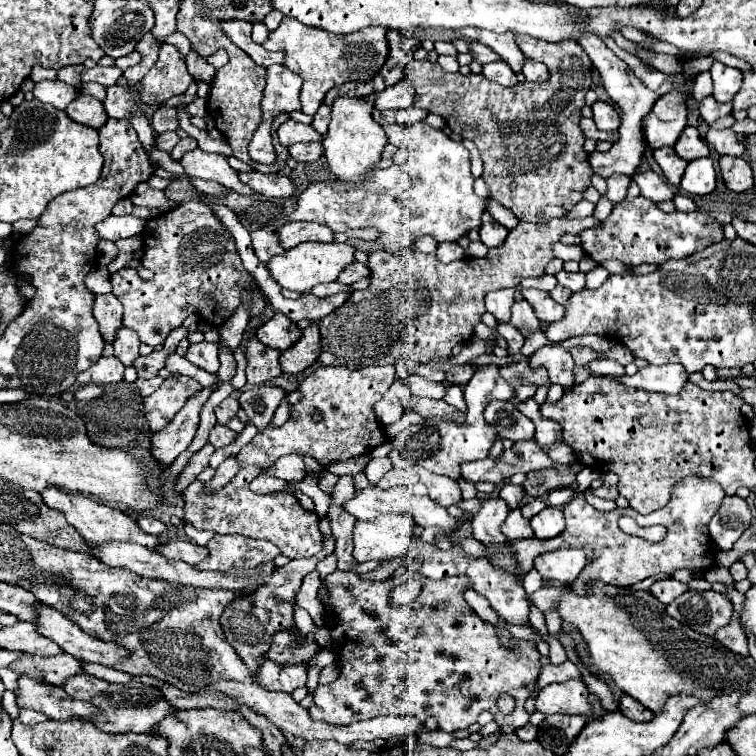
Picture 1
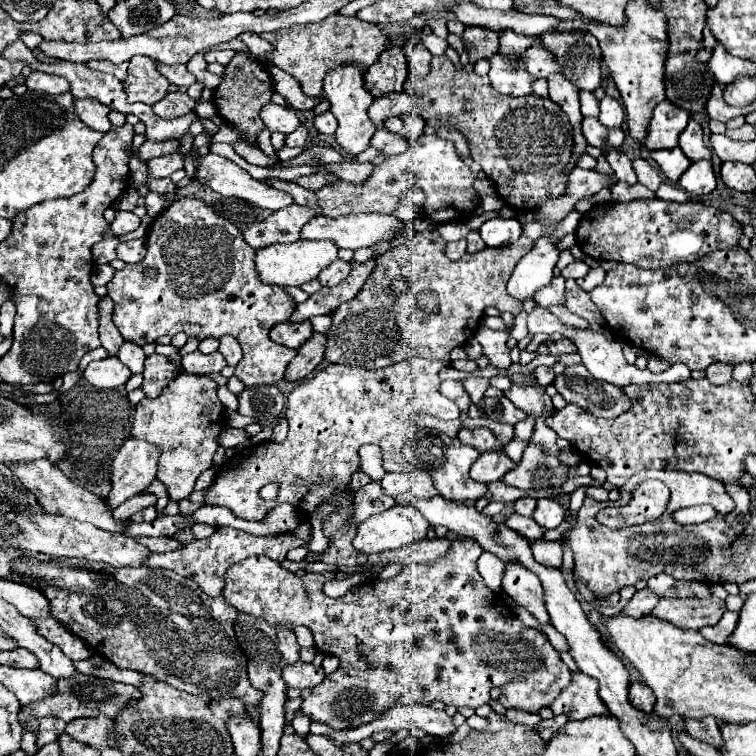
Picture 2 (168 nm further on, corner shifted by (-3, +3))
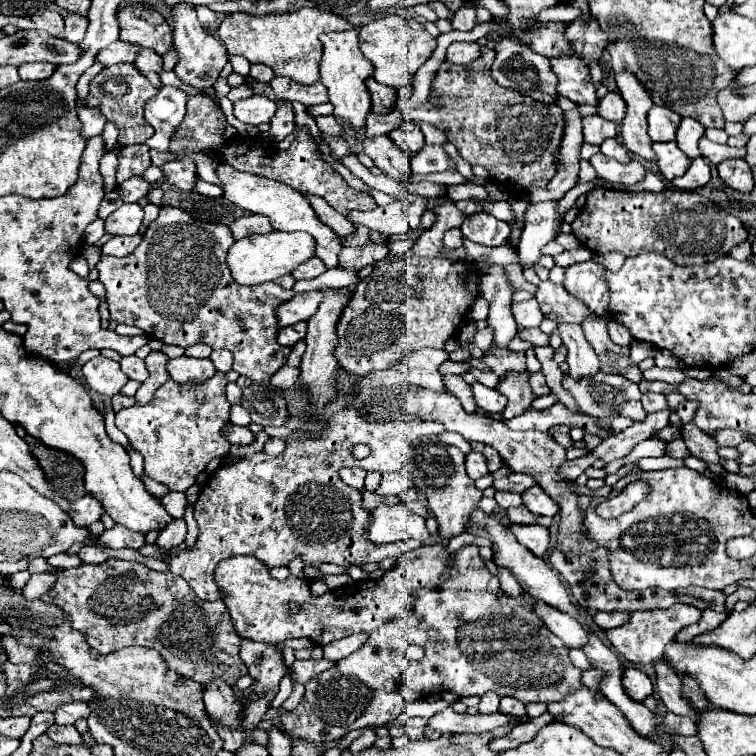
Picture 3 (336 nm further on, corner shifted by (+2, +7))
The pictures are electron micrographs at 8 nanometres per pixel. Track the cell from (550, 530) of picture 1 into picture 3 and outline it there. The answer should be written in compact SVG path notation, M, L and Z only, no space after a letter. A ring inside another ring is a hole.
M531 486L531 488L525 490L521 496L523 496L523 504L525 504L533 514L555 516L555 514L559 512L557 504L555 504L539 486Z

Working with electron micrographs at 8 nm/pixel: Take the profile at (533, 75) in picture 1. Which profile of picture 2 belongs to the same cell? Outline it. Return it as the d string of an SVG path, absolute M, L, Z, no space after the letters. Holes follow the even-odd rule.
M558 74L558 76L550 76L548 94L550 94L550 100L554 100L556 104L562 106L562 110L568 114L568 118L574 126L574 156L566 168L570 172L576 166L578 156L588 146L586 138L582 136L582 114L580 114L580 102L578 102L578 88L574 84L570 84L562 74Z

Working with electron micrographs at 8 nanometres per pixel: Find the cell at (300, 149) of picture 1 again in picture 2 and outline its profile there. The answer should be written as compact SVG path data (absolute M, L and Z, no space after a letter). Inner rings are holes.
M300 126L300 128L296 128L292 134L288 134L286 136L286 146L306 146L306 142L308 142L308 130L304 128L304 126Z

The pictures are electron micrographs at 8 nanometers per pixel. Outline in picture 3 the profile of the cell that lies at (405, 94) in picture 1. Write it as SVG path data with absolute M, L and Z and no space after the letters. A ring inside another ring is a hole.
M399 108L391 110L389 114L375 114L369 112L367 114L367 122L365 122L365 130L369 138L377 138L377 136L387 136L393 128L397 128L403 122L403 112Z

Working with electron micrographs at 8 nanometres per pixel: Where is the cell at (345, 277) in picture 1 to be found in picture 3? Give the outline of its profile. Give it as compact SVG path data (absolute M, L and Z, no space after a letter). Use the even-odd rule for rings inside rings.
M315 256L313 260L307 260L305 264L299 264L297 272L291 272L291 276L295 276L295 280L305 280L305 278L315 278L323 272L325 272L325 264Z

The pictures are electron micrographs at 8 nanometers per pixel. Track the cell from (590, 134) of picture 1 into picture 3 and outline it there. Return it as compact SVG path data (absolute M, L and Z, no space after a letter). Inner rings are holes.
M597 114L587 116L587 118L583 118L583 136L585 136L585 142L601 146L603 140L617 136L617 124L609 122Z

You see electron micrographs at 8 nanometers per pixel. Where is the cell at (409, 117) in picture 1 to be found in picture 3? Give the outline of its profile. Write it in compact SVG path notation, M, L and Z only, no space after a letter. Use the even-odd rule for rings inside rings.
M405 120L398 128L401 129L398 138L393 141L407 158L413 158L413 152L419 152L419 148L425 144L423 132L419 130L417 124L411 120Z

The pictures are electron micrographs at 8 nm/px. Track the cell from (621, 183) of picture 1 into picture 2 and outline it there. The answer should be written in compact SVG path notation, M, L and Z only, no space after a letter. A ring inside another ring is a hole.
M612 150L612 152L608 152L606 160L612 166L612 170L616 172L616 178L618 180L624 180L630 186L634 186L638 182L636 180L636 172L632 170L632 162L630 162L630 158L624 152L614 152Z

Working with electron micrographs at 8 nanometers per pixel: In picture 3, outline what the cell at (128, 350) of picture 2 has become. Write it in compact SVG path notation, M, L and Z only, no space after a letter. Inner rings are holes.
M125 356L125 358L121 358L121 370L127 374L127 378L139 380L139 382L147 380L147 376L149 376L149 372L145 368L145 362L139 360L137 356Z

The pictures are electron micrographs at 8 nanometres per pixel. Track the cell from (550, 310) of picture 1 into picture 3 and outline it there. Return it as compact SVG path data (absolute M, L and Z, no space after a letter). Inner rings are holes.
M559 324L559 332L563 338L563 344L567 346L567 364L569 364L569 376L575 380L581 376L593 376L599 370L599 360L589 342L585 340L581 328L577 324Z

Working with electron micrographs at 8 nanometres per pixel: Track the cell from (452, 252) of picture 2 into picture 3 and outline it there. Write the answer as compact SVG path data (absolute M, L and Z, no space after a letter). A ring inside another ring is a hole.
M453 228L453 230L447 230L445 232L445 238L443 238L443 244L447 246L447 248L459 248L461 244L463 244L463 234L461 234L461 230L459 228Z

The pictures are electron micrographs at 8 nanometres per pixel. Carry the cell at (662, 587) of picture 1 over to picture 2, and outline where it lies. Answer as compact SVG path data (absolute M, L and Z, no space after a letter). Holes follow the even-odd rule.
M642 588L642 590L638 590L638 592L630 598L630 602L626 604L624 612L626 612L628 616L640 618L640 616L652 612L652 608L654 608L658 602L660 602L660 596L658 596L656 592L650 592L650 588Z

